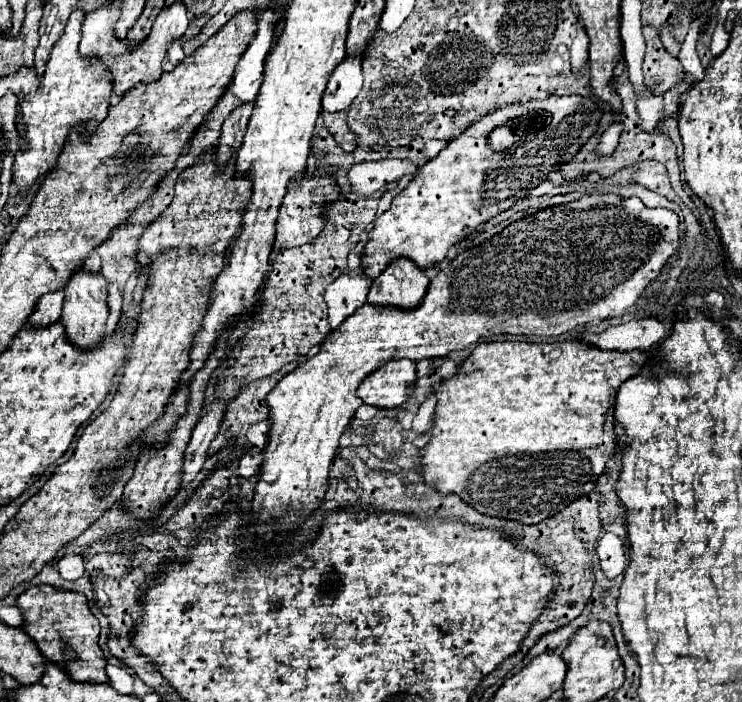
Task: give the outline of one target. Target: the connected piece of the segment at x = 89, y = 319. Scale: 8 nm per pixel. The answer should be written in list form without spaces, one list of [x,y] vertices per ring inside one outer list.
[[[76,270],[70,282],[66,284],[64,292],[66,298],[62,308],[62,326],[66,330],[66,338],[80,350],[90,350],[98,346],[98,340],[102,340],[104,336],[104,324],[108,318],[106,280],[100,274],[86,274],[84,270]]]

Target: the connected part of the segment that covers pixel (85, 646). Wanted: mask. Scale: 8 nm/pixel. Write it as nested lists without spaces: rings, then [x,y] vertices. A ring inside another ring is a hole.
[[[32,586],[18,598],[18,608],[24,612],[26,624],[22,626],[26,634],[38,644],[40,652],[46,656],[48,662],[62,664],[72,680],[76,682],[94,682],[102,684],[108,682],[106,676],[106,656],[98,646],[100,636],[100,622],[88,608],[88,600],[84,594],[56,590],[54,586]],[[72,648],[76,656],[66,656],[64,650]]]

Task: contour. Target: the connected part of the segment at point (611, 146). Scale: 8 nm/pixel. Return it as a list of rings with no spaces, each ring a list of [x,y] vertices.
[[[614,120],[614,122],[602,132],[600,142],[598,142],[598,146],[596,146],[596,154],[600,154],[600,156],[612,156],[614,150],[616,150],[616,146],[618,146],[618,138],[620,138],[620,134],[622,134],[622,128],[624,128],[622,120]]]

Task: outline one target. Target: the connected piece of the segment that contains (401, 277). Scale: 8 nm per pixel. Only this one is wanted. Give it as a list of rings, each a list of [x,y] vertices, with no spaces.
[[[406,258],[394,260],[378,278],[372,280],[368,302],[372,306],[394,306],[414,310],[428,290],[430,278]]]

